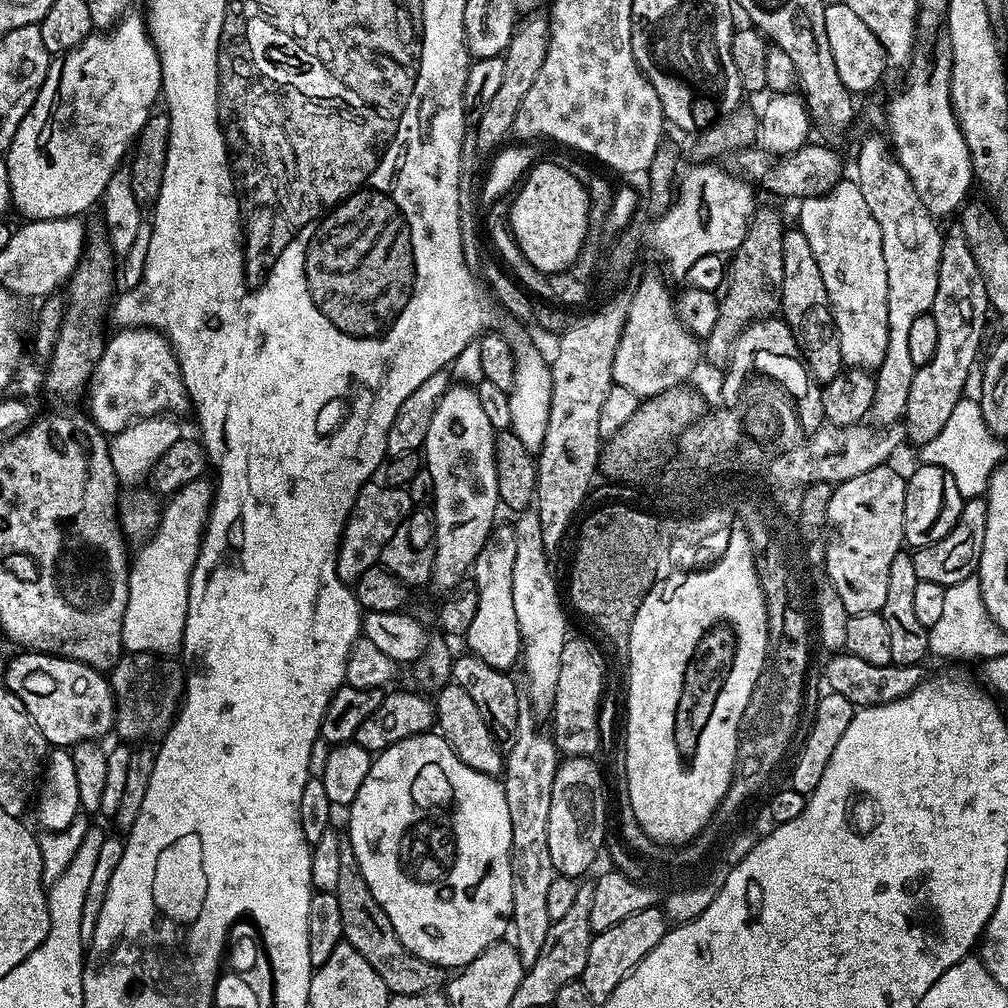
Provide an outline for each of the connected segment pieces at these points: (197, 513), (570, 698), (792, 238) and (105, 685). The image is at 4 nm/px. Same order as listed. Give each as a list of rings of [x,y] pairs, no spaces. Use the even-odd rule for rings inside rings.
[[[197,478],[179,488],[175,492],[171,493],[168,505],[164,508],[164,513],[160,516],[160,525],[155,525],[154,531],[147,537],[144,550],[140,554],[140,558],[135,559],[134,567],[131,569],[129,577],[129,600],[127,606],[127,614],[124,615],[124,626],[123,626],[123,642],[124,652],[150,652],[157,654],[168,654],[172,651],[171,648],[179,649],[184,643],[184,631],[187,626],[188,618],[188,599],[190,598],[190,588],[192,582],[192,572],[196,569],[196,560],[200,557],[200,541],[204,538],[204,530],[208,526],[208,516],[212,511],[212,501],[214,499],[214,488],[211,483],[207,484],[207,479]]]
[[[573,635],[562,646],[558,686],[552,703],[550,735],[557,749],[568,756],[596,754],[600,748],[600,699],[604,696],[604,656],[582,637]]]
[[[787,229],[782,242],[782,261],[784,274],[780,298],[781,317],[790,326],[804,356],[804,365],[812,379],[827,382],[838,375],[845,367],[842,346],[838,346],[838,334],[828,305],[826,286],[821,271],[806,236],[798,229]]]
[[[24,650],[8,664],[4,672],[3,687],[8,688],[26,706],[32,721],[42,730],[49,745],[75,746],[95,741],[113,731],[116,722],[116,701],[113,699],[109,677],[99,668],[91,668],[77,660],[53,654],[47,650]]]

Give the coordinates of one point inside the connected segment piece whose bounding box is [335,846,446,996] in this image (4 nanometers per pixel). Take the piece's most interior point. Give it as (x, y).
(367, 927)

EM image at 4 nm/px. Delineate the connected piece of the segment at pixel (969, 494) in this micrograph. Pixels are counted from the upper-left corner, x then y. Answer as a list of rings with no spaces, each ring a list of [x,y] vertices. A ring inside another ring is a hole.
[[[963,396],[954,406],[941,433],[921,445],[919,459],[923,464],[938,465],[939,468],[946,469],[954,478],[954,484],[964,499],[979,499],[987,493],[989,478],[1005,457],[1003,444],[1005,443],[986,426],[979,401],[975,397]]]

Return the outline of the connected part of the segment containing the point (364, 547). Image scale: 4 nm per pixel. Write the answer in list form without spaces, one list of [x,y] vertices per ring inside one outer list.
[[[369,482],[360,489],[356,496],[356,505],[348,515],[348,525],[344,527],[344,533],[340,539],[338,574],[346,582],[355,582],[359,576],[366,574],[366,570],[370,570],[380,564],[380,555],[386,546],[386,542],[390,542],[390,538],[394,538],[394,530],[398,530],[398,526],[404,521],[405,515],[413,511],[414,508],[414,501],[411,495],[403,487],[389,486],[384,482],[376,483]]]

